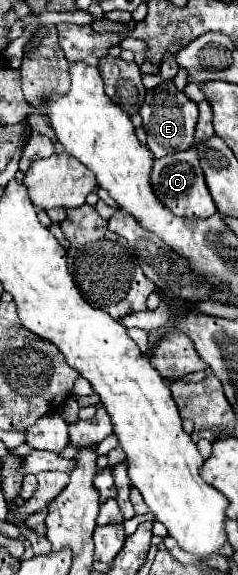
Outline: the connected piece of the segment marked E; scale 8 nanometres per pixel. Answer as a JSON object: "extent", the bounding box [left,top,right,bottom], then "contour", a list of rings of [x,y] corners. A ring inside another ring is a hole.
{"extent":[140,82,198,158],"contour":[[[162,82],[146,92],[146,100],[140,106],[140,116],[144,120],[144,130],[148,134],[148,148],[156,158],[192,148],[194,126],[198,122],[198,106],[192,100],[188,100],[184,92],[176,90],[172,82]]]}

